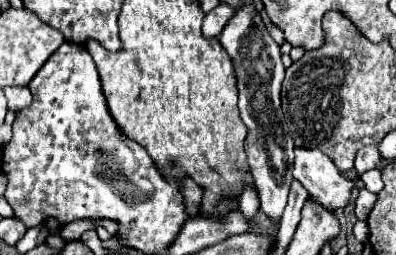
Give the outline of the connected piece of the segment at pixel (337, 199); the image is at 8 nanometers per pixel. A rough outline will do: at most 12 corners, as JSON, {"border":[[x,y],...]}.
{"border":[[296,147],[294,179],[318,203],[342,209],[358,185],[320,149]]}

